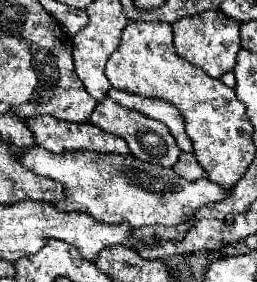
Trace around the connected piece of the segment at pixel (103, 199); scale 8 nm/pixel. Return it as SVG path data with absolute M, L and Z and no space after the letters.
M33 146L21 152L19 160L37 176L53 178L65 186L65 198L53 202L57 208L63 208L65 212L85 212L95 220L109 224L129 222L131 228L153 224L177 226L193 220L195 210L201 206L221 202L229 196L229 190L207 178L189 182L177 176L173 168L153 166L135 160L135 156L93 156L93 152L55 156L53 152L45 152L41 146Z

